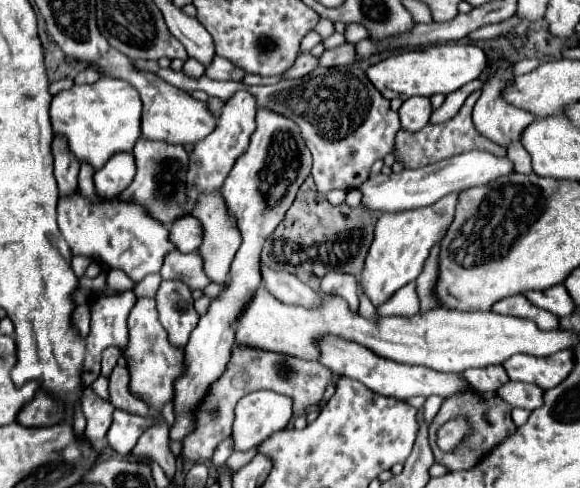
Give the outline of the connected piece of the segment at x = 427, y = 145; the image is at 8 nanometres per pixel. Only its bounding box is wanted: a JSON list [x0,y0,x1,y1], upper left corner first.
[396,91,506,169]

